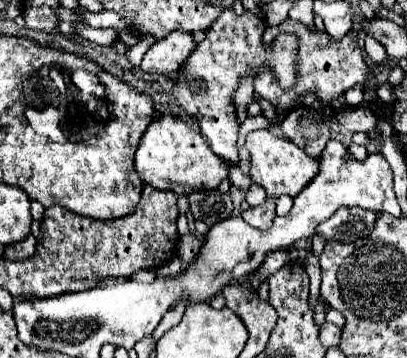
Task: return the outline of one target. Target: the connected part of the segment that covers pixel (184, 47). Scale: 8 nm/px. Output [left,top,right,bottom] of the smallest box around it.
[140,32,194,75]

